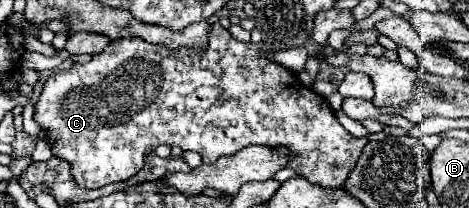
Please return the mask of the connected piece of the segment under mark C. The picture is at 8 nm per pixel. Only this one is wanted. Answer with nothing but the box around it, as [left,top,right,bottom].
[34,24,368,188]

